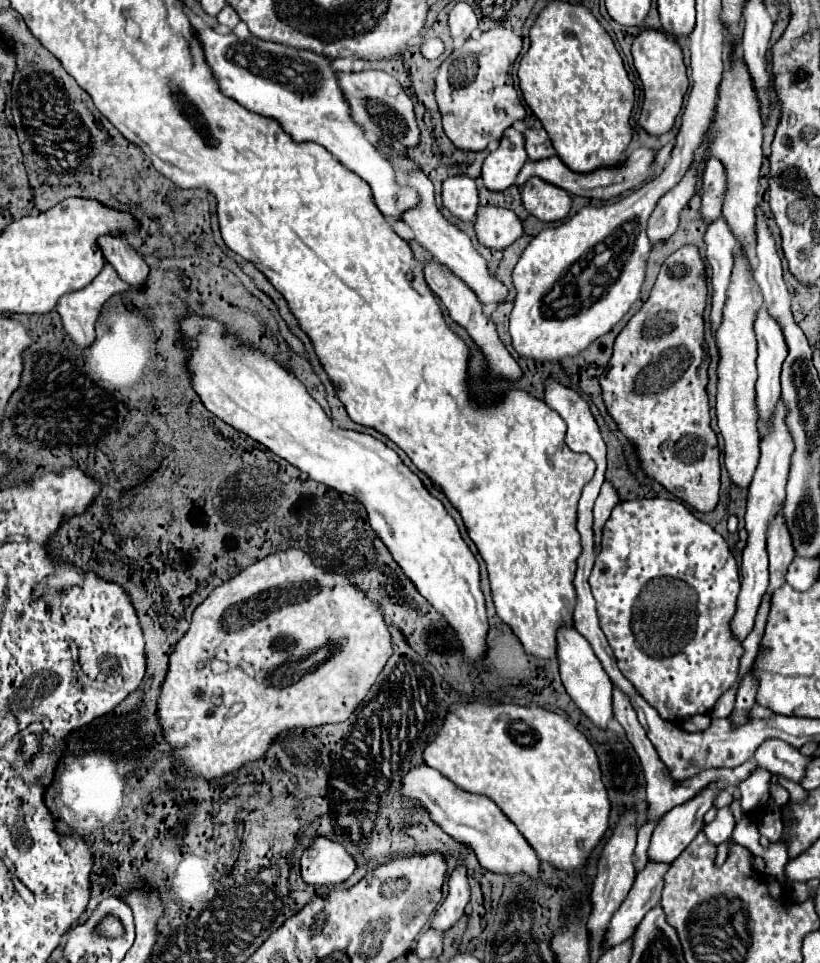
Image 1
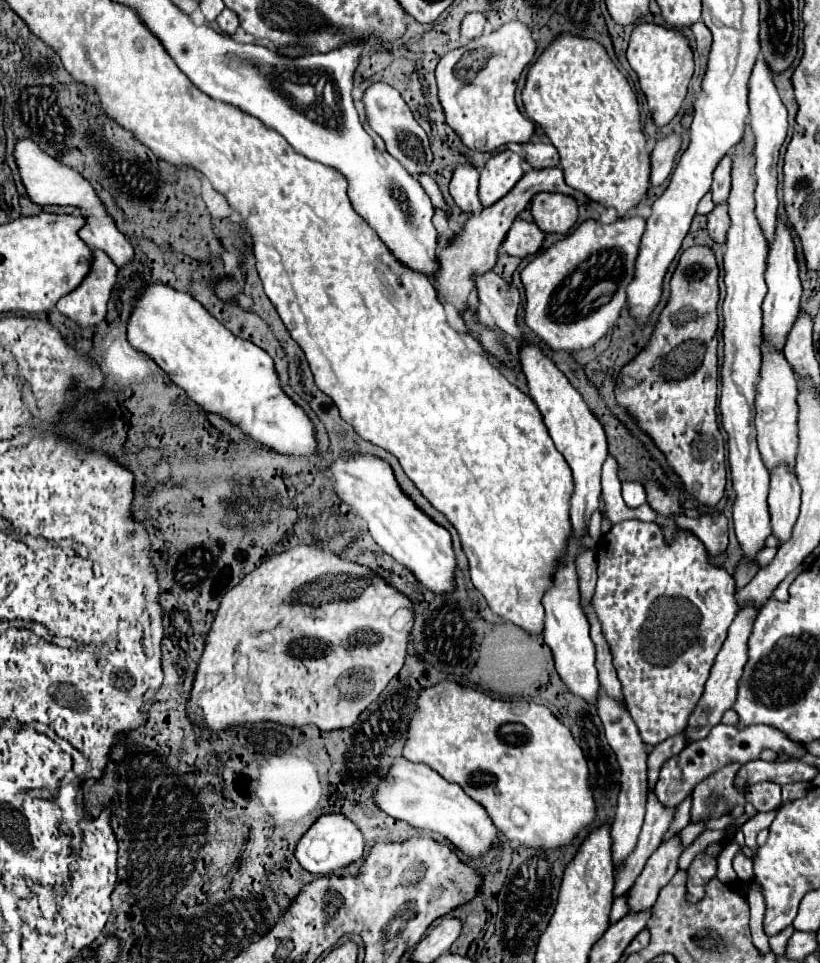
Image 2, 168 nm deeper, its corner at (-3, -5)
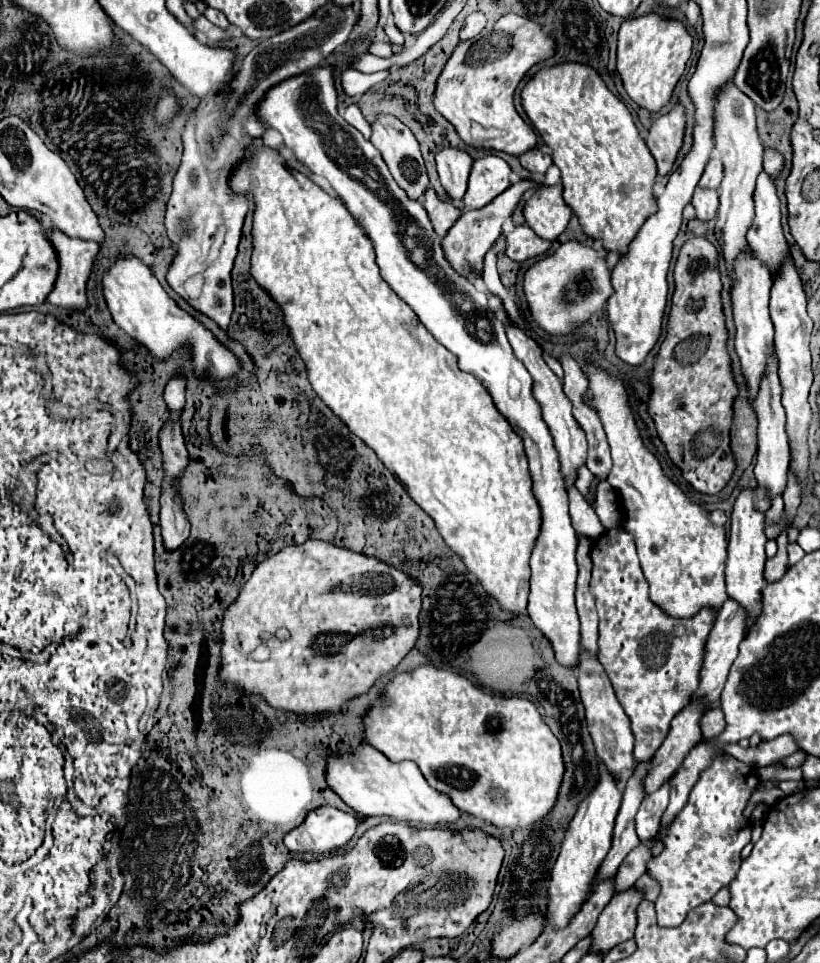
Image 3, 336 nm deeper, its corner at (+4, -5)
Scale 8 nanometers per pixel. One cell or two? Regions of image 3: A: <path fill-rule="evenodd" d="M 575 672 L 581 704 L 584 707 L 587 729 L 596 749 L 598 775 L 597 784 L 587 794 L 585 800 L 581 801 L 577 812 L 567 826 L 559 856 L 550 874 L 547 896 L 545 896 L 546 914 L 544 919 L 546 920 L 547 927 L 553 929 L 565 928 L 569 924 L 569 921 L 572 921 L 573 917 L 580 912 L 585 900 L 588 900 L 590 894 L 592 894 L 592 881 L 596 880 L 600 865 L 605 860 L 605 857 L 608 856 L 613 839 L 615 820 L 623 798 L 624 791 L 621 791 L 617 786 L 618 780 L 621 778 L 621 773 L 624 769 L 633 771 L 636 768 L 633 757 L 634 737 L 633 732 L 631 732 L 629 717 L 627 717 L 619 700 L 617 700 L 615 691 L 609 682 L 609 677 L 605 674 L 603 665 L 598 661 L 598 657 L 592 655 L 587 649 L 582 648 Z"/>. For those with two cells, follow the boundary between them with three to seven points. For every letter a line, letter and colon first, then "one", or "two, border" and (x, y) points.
A: two, border (598, 760), (607, 770), (617, 780)

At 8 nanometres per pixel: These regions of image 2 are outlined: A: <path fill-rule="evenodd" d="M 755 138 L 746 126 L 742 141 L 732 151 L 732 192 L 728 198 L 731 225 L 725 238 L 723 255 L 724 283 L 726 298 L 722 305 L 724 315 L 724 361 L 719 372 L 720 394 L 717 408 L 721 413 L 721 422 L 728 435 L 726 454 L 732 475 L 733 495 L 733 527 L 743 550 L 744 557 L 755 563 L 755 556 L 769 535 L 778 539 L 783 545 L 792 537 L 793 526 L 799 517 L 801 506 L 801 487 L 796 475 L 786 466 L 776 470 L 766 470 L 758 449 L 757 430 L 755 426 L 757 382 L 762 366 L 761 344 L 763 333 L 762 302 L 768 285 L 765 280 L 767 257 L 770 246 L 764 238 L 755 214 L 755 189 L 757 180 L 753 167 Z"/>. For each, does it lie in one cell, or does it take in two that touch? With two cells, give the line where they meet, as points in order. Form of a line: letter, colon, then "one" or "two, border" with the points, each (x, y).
A: two, border (770, 472), (766, 502), (768, 505), (771, 534)

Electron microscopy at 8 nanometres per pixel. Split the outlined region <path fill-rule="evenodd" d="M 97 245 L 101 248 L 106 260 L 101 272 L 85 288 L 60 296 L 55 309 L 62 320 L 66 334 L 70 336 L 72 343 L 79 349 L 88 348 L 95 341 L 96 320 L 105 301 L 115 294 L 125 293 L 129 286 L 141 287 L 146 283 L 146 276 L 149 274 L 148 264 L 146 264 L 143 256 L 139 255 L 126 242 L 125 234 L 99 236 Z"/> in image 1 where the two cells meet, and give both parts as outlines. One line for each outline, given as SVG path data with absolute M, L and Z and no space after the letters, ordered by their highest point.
M107 234L97 238L97 245L106 263L115 268L117 275L129 286L140 286L146 283L149 267L142 255L126 242L125 234Z
M106 263L91 284L81 288L81 290L60 296L55 310L62 320L66 334L70 336L72 343L77 348L84 349L91 346L96 337L96 320L105 301L115 294L125 293L127 289L129 289L129 284L121 280L111 264Z

